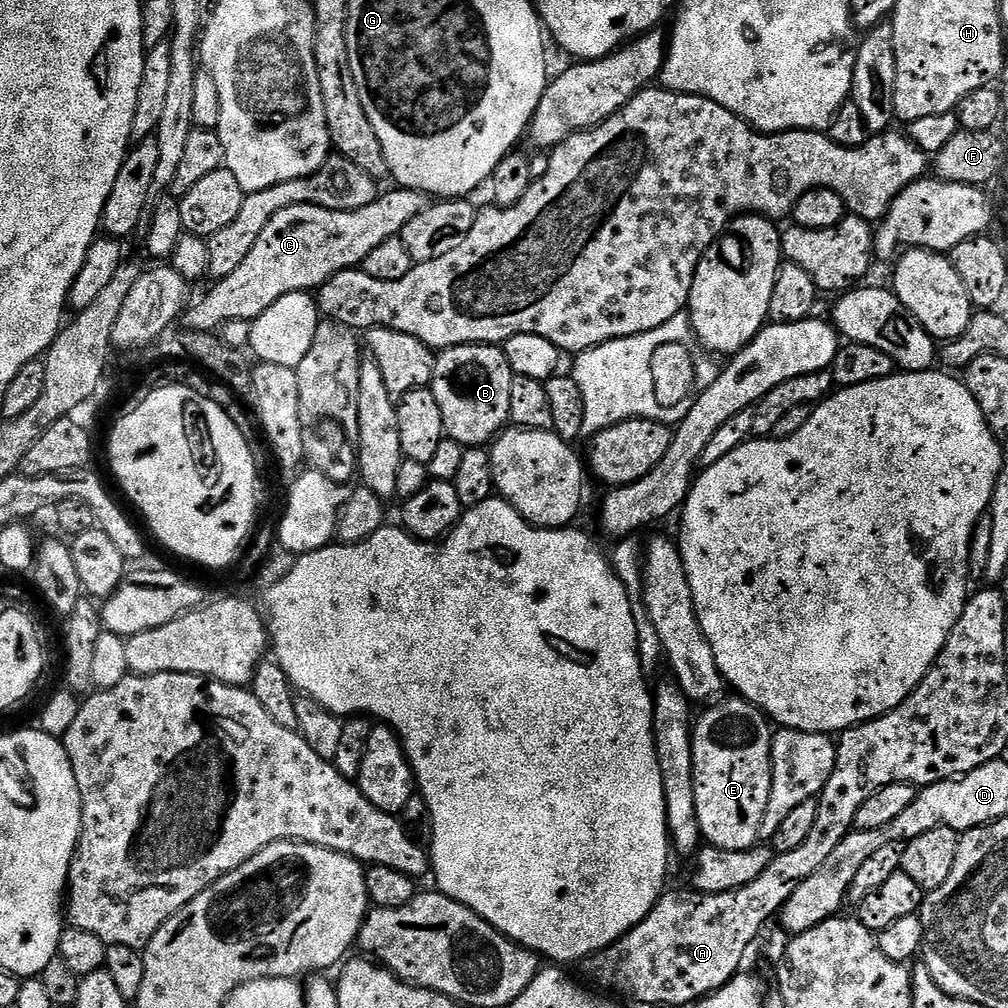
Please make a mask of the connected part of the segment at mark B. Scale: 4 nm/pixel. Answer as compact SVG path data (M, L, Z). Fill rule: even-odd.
M459 344L445 348L436 357L434 374L430 385L438 407L442 409L442 426L447 439L464 445L465 448L483 448L509 427L510 386L512 385L512 367L506 362L503 347L494 344Z

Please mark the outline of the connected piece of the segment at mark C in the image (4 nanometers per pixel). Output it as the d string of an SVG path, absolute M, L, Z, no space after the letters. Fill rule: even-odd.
M397 187L395 191L388 192L385 196L383 193L370 206L362 206L349 212L319 208L313 204L286 206L286 210L278 210L278 214L274 214L274 218L266 222L262 234L258 234L258 242L254 242L254 247L250 250L250 254L246 254L242 266L235 268L234 274L226 274L226 278L215 281L208 296L202 297L197 304L195 301L185 311L182 317L183 323L188 323L187 327L194 332L216 332L226 322L254 321L263 312L270 310L270 306L274 306L278 298L295 292L311 293L313 290L319 290L330 278L334 278L334 274L347 268L360 268L370 250L386 242L386 238L400 235L406 222L410 222L410 218L414 218L426 207L425 193L402 187Z

